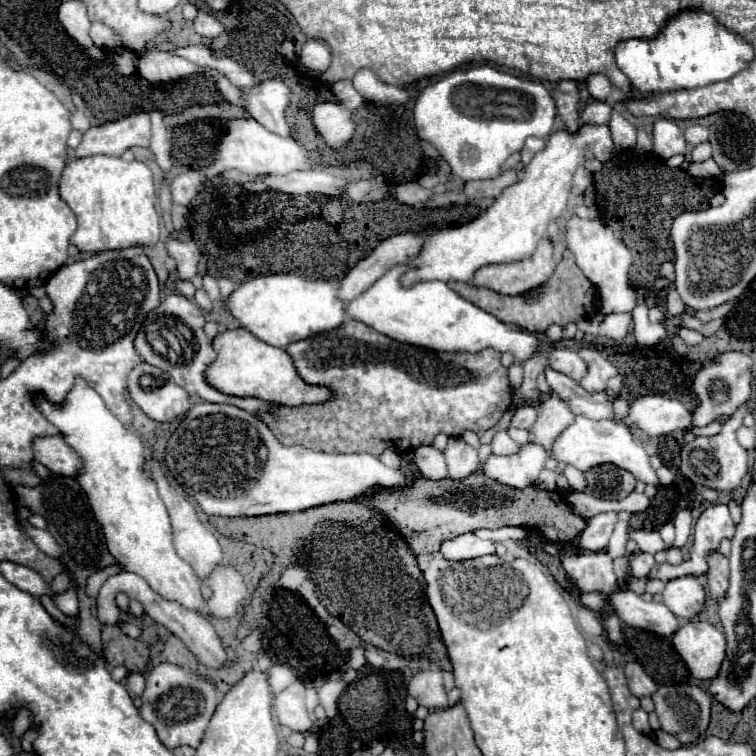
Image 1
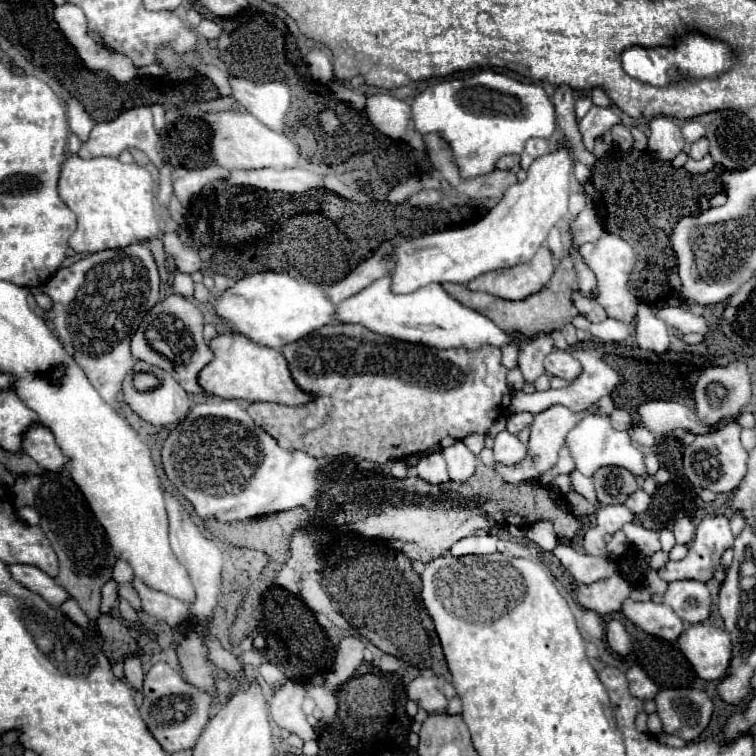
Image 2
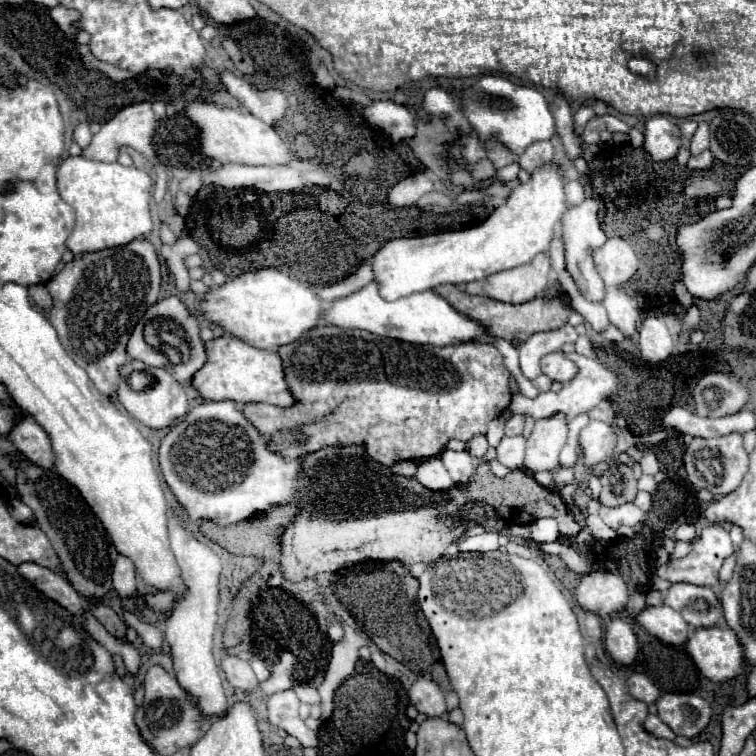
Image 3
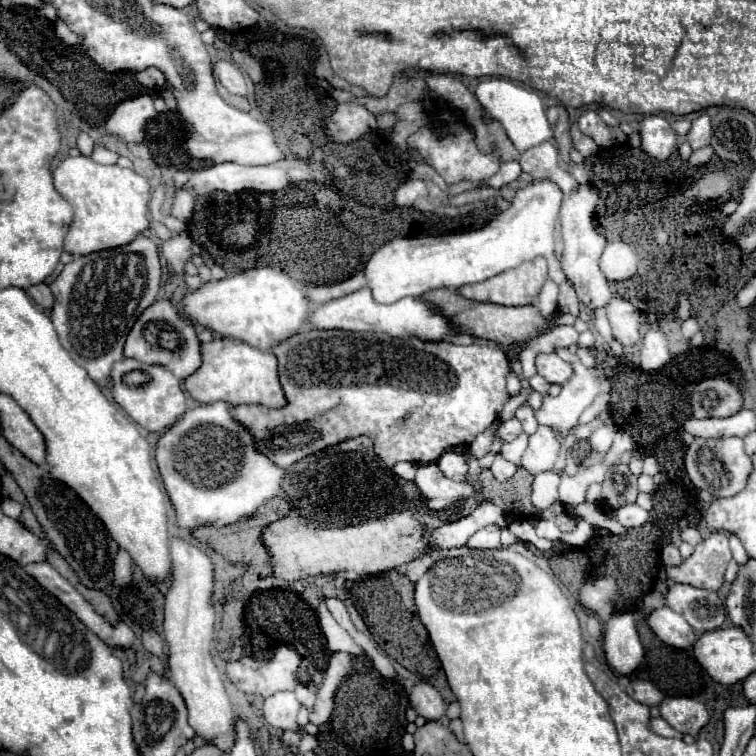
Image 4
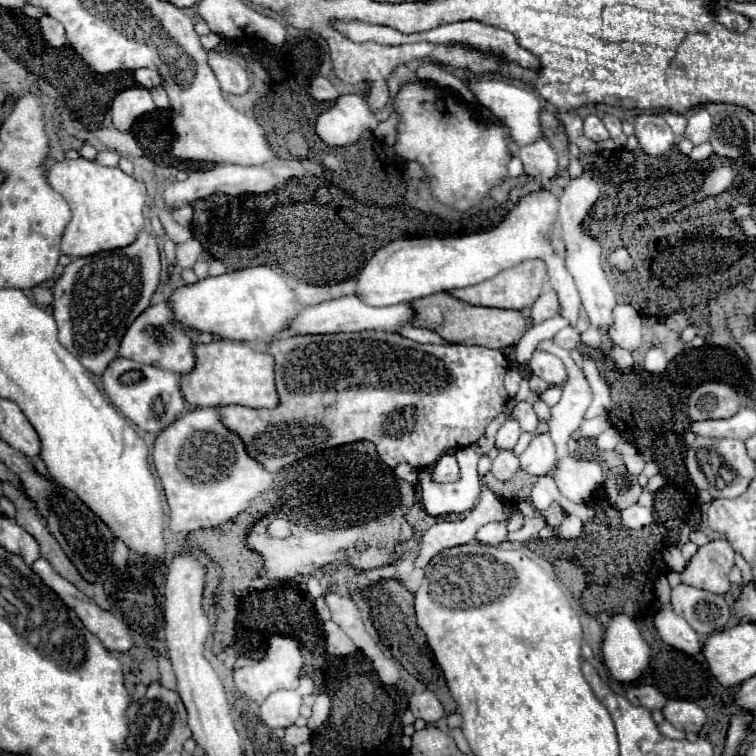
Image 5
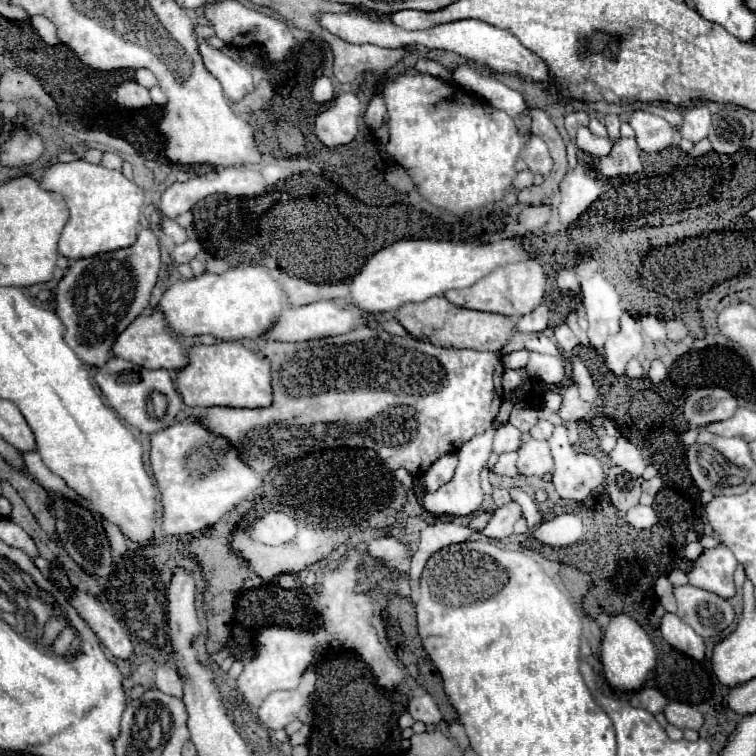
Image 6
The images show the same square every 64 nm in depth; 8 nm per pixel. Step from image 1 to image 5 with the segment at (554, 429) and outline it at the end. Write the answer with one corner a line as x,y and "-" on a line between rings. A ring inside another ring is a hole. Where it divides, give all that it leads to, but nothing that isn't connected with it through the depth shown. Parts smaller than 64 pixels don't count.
538,434
530,446
520,454
520,468
528,474
542,476
552,472
556,466
556,448
550,434

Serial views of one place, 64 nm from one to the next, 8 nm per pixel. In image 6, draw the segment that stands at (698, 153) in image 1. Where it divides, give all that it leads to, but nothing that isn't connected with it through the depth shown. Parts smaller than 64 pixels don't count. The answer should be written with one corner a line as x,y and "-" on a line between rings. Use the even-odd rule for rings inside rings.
694,104
692,110
684,110
682,116
684,116
682,130
680,130
682,138
688,138
696,144
708,136
710,110
704,104

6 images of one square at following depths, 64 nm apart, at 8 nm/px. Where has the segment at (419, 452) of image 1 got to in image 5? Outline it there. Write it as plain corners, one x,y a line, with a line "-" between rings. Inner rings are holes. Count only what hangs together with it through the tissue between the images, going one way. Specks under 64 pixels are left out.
476,444
460,448
460,482
456,484
438,484
430,478
428,472
420,472
422,504
428,514
462,514
476,504
480,494
480,480
476,472
478,460
480,454
476,452

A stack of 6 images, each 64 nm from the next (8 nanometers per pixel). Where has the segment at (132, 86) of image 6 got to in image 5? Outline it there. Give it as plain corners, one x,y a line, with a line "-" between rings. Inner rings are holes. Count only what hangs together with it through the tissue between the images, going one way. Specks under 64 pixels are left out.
130,88
120,92
112,104
112,124
116,130
132,130
134,120
154,110
152,96
146,88

